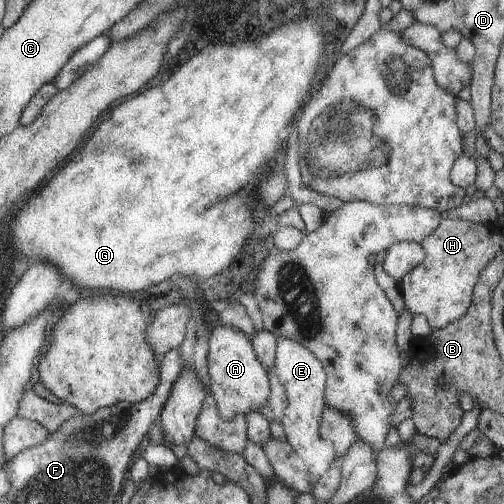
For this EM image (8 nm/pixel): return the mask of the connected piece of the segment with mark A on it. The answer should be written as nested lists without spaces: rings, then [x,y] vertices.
[[[219,324],[210,331],[208,344],[209,392],[215,397],[220,416],[224,420],[232,420],[240,414],[261,411],[271,396],[271,384],[268,384],[268,374],[256,356],[251,338],[242,330]]]

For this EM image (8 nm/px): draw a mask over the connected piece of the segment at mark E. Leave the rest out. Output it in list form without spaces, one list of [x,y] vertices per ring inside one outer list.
[[[289,338],[278,339],[278,350],[275,357],[275,368],[280,382],[286,388],[288,406],[284,409],[281,423],[286,441],[296,450],[296,454],[308,466],[312,478],[320,478],[330,469],[334,462],[334,444],[324,440],[320,433],[320,414],[326,409],[327,371],[309,348]]]

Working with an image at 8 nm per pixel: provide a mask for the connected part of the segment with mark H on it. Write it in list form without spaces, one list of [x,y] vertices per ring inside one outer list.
[[[441,219],[440,224],[430,232],[420,244],[427,252],[426,258],[418,267],[413,268],[398,283],[405,300],[405,306],[415,315],[424,315],[432,329],[448,326],[454,319],[466,314],[474,302],[475,287],[479,282],[480,272],[487,268],[487,264],[500,252],[500,231],[498,223],[484,224],[464,219]]]

